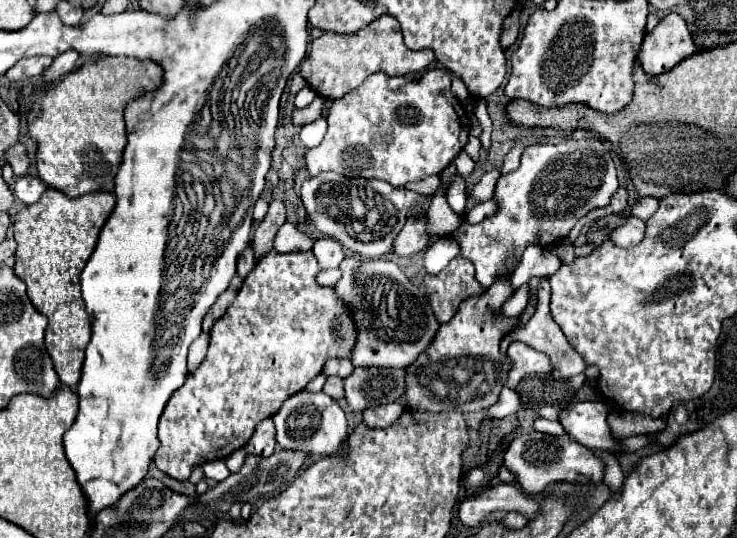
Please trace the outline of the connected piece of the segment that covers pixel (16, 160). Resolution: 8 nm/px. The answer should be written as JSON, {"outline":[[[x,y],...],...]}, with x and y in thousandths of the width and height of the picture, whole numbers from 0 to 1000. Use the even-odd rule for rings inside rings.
{"outline":[[[24,266],[16,277],[11,277],[11,299],[14,299],[14,310],[19,314],[22,329],[33,325],[38,318],[38,307],[41,307],[35,273],[30,266]]]}

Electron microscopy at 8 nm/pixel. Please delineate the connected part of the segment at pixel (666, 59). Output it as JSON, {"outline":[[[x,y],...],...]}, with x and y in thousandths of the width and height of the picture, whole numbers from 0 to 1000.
{"outline":[[[912,20],[877,61],[866,113],[877,139],[896,139],[947,95],[950,91],[942,84],[928,35]]]}

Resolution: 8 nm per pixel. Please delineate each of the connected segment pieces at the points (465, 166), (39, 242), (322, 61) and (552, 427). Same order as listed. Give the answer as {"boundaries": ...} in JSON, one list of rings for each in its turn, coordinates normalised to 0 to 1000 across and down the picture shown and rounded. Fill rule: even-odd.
{"boundaries":[[[[624,281],[624,284],[619,288],[616,303],[619,303],[619,310],[621,310],[621,322],[630,325],[630,329],[635,329],[635,325],[640,322],[640,314],[643,314],[643,299],[635,292],[632,281]]],[[[62,351],[52,377],[27,388],[16,411],[24,455],[19,504],[35,526],[43,567],[65,589],[62,649],[73,671],[81,708],[98,723],[109,708],[114,649],[125,623],[125,600],[109,548],[109,507],[122,481],[155,381],[157,366],[141,355],[95,370],[76,351]]],[[[518,28],[480,65],[459,65],[450,58],[437,61],[431,72],[421,80],[421,99],[407,117],[407,139],[437,180],[461,184],[472,169],[491,158],[491,151],[505,136],[518,132],[524,139],[551,139],[551,136],[564,136],[578,128],[586,113],[589,113],[589,99],[583,91],[556,95],[548,84],[543,43],[537,39],[537,32]]],[[[727,779],[725,797],[744,805],[744,809],[763,809],[765,805],[765,794],[757,783],[746,783],[746,779]]]]}

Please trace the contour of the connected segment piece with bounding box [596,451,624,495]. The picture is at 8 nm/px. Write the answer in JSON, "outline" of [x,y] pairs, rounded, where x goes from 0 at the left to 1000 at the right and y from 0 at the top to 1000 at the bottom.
{"outline":[[[809,838],[811,849],[820,849],[820,861],[822,861],[822,883],[820,883],[820,898],[828,905],[828,916],[839,916],[844,909],[844,898],[847,898],[847,879],[836,857],[836,846],[830,842],[814,842]]]}

